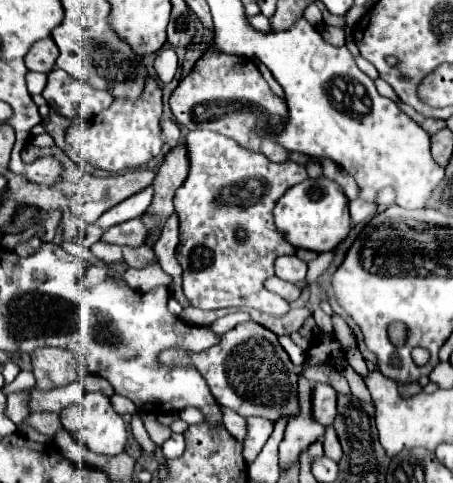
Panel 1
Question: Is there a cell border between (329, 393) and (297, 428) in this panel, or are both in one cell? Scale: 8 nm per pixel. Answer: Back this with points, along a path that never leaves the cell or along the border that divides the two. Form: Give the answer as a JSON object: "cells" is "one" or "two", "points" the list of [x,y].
{"cells":"two","points":[[313,383],[313,415],[314,418],[318,422],[320,422],[322,426],[325,427]]}

